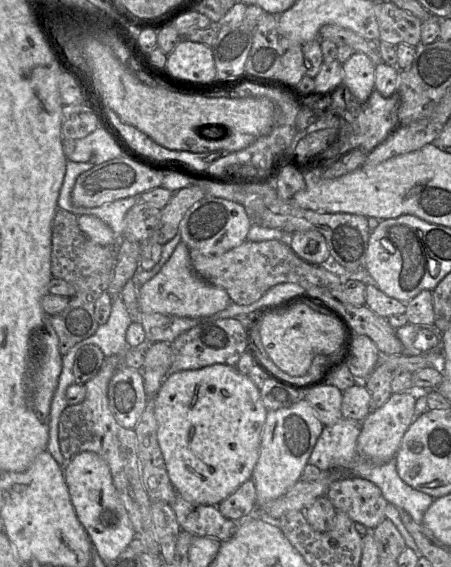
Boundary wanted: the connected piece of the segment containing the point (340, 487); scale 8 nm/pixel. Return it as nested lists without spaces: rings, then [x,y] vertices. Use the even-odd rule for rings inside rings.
[[[342,477],[333,481],[326,497],[335,507],[349,516],[354,523],[374,529],[385,518],[388,504],[380,488],[361,477]]]

